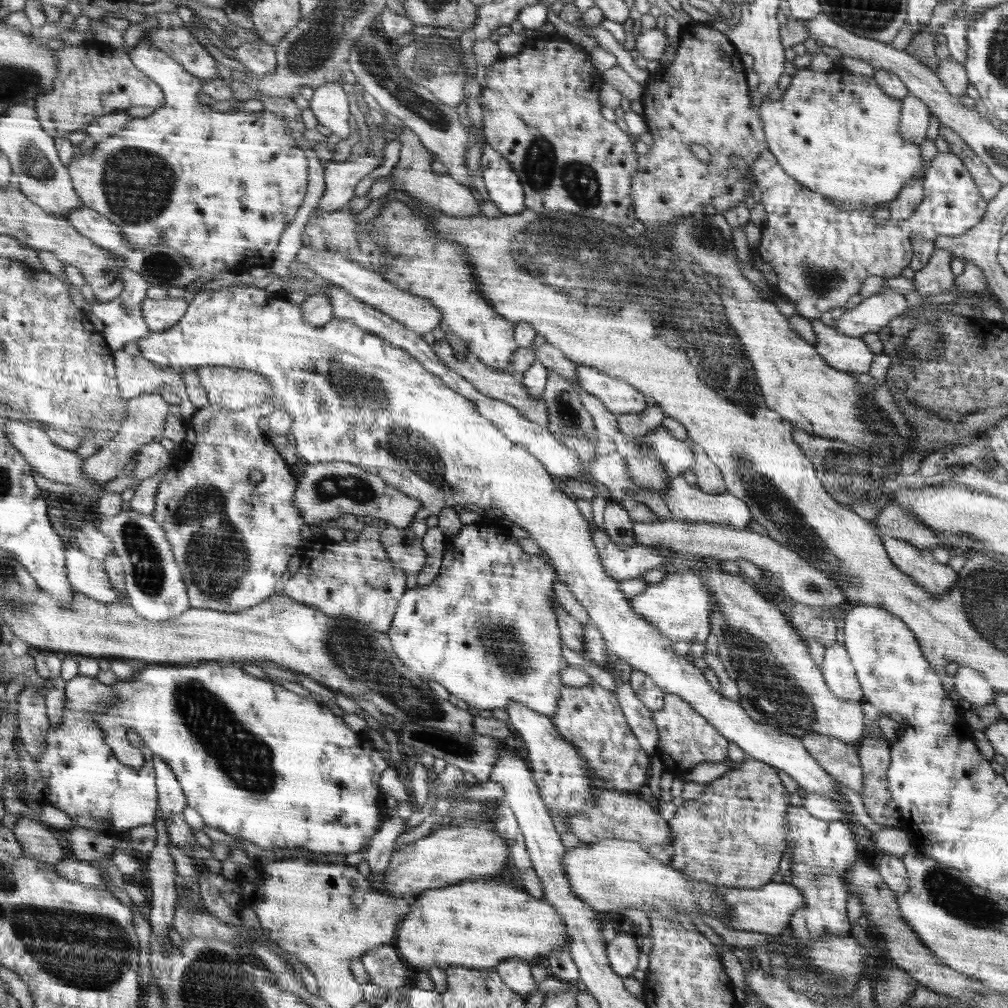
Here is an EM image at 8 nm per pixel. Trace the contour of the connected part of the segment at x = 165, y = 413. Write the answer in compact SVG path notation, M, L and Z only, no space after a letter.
M156 392L133 398L129 402L129 417L123 422L116 439L86 459L83 470L86 470L87 476L101 484L107 484L110 480L120 477L122 470L132 462L134 455L138 455L144 447L162 438L164 428L167 428L168 416L170 416L170 406L172 404Z

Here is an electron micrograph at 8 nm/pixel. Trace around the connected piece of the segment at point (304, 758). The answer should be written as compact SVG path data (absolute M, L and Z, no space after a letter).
M210 662L210 664L202 664L202 666L178 666L178 668L156 664L144 669L137 681L120 680L114 686L119 692L119 698L115 702L111 702L109 706L101 706L95 713L116 756L122 763L131 767L140 765L139 749L134 747L128 739L128 730L136 729L155 754L167 760L168 764L176 771L185 794L188 796L189 806L198 811L208 826L252 842L266 851L272 850L272 848L305 848L314 853L342 852L345 856L350 852L362 851L362 846L378 831L378 824L380 824L378 780L380 780L380 774L386 770L386 760L382 758L382 752L378 752L373 745L374 760L370 762L370 742L366 738L360 738L358 734L354 738L352 729L348 728L347 724L342 724L341 716L334 716L330 709L322 708L322 704L318 704L312 698L300 698L298 694L285 689L282 685L275 684L272 680L252 676L252 673L248 673L248 671L246 673L246 671L240 670L240 666L224 668L218 662Z

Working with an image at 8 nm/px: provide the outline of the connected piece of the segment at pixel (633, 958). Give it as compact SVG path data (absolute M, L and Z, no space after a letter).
M620 933L607 943L608 962L612 970L623 979L638 970L640 943L634 934Z

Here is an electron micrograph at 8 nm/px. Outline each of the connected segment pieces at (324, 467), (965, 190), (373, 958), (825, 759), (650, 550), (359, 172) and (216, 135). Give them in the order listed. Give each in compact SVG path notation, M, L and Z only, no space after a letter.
M347 462L304 464L296 482L294 506L299 510L302 520L309 525L317 522L332 524L332 520L340 518L342 514L354 514L368 521L384 520L396 528L406 528L422 508L419 500L407 497L380 476L367 473L359 466Z
M768 150L751 166L751 174L754 174L755 183L760 188L761 203L765 206L767 214L766 225L761 228L760 246L752 249L750 255L753 268L764 276L770 290L776 296L793 302L798 315L808 321L821 320L826 312L836 313L836 310L844 308L848 298L858 294L862 282L868 276L874 276L874 274L862 274L862 256L864 256L866 272L876 272L876 276L884 276L884 278L896 277L911 264L911 258L914 256L912 238L920 236L934 241L940 235L964 234L980 222L987 209L987 200L980 193L970 171L964 166L963 159L950 151L938 153L931 164L927 165L923 201L914 209L910 217L896 224L889 220L885 224L877 223L870 209L859 211L841 209L828 197L810 190L803 183L792 178L792 175L779 165L775 155Z
M393 944L380 945L374 950L369 950L361 957L362 964L368 972L369 980L376 986L392 990L410 985L420 987L422 990L434 989L434 983L428 971L421 970L420 976L410 978L406 966L402 964L396 947Z
M806 735L802 741L832 779L862 793L863 772L858 753L852 745L826 735Z
M601 528L593 531L592 538L600 551L603 569L618 582L627 578L640 579L646 570L664 569L668 563L667 556L659 548L643 544L618 546Z
M373 154L348 158L347 160L331 160L325 165L326 188L318 207L312 213L334 213L355 197L354 189L364 176L374 172L381 166L379 158Z
M138 43L131 53L131 57L135 65L141 71L149 74L156 82L163 86L167 95L166 105L156 108L154 114L143 117L133 118L127 126L121 131L110 136L107 140L96 144L92 152L82 154L71 162L71 175L75 182L76 190L84 199L85 206L89 206L94 210L100 211L104 216L112 219L112 222L123 228L126 232L125 237L133 244L133 246L156 246L160 244L172 245L178 252L181 252L189 259L191 265L199 271L201 279L207 275L220 274L223 277L226 272L249 272L252 268L270 264L274 250L278 246L278 240L282 236L282 232L286 230L294 216L296 210L300 208L304 194L306 194L306 186L308 186L308 160L304 150L298 148L296 140L288 133L288 125L283 118L280 118L278 124L278 115L268 111L262 112L216 112L210 106L202 104L198 100L198 94L202 92L205 80L199 75L194 75L188 71L183 63L172 58L167 51L149 45L146 43Z

